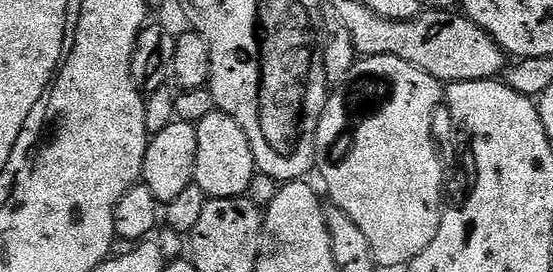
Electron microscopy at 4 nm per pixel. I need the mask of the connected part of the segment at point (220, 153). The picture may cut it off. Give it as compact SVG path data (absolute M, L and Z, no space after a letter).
M214 109L196 123L197 156L195 157L195 186L209 199L239 199L248 192L253 176L258 174L257 162L251 153L247 135L231 116Z

